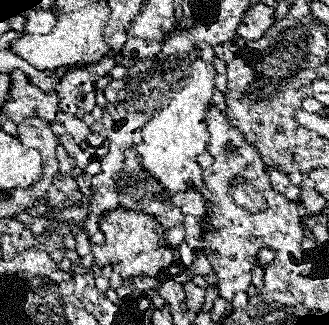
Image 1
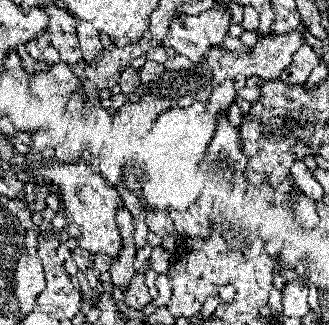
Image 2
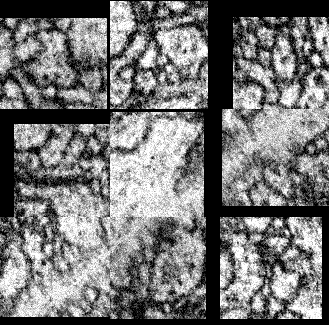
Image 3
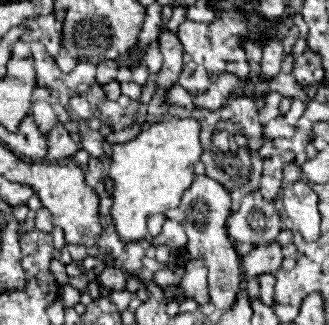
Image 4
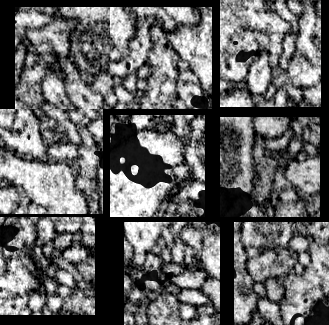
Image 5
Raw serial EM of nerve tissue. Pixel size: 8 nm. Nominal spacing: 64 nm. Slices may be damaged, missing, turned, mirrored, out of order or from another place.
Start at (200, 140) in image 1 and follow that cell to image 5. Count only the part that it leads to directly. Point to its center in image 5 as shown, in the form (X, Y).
(127, 185)

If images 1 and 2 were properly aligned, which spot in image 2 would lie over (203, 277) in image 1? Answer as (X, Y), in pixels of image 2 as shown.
(159, 286)

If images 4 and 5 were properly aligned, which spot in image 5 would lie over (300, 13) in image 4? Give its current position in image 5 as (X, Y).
(292, 11)

